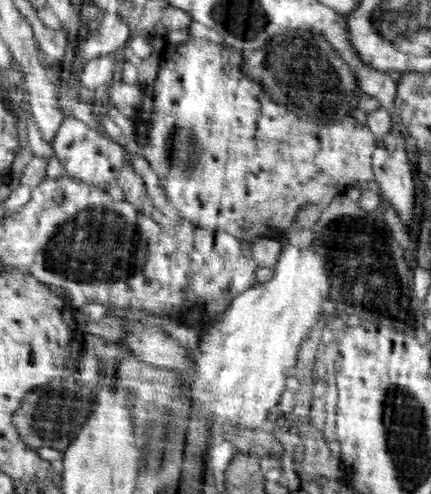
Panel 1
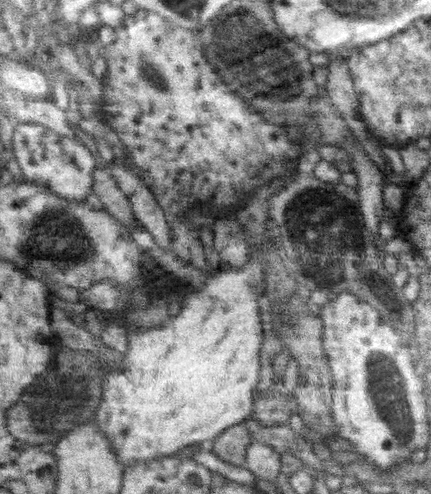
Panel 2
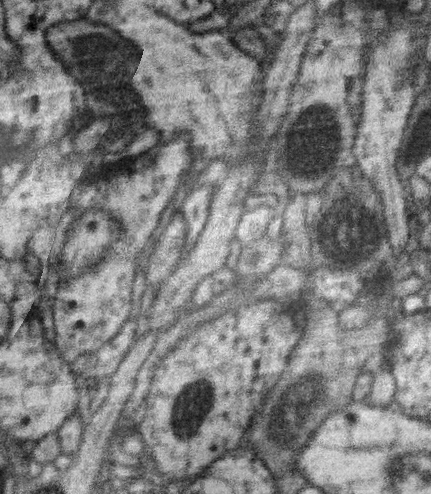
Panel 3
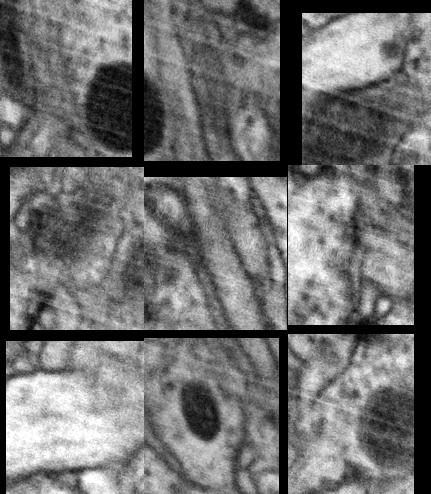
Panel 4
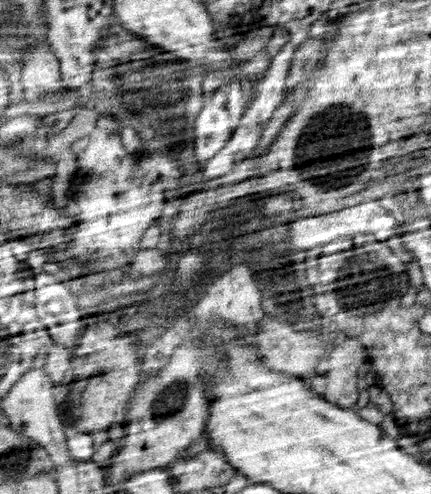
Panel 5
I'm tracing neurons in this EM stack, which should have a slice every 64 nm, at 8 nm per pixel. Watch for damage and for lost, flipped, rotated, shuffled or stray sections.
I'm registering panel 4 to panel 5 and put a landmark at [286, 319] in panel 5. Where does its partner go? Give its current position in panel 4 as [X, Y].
[134, 295]

